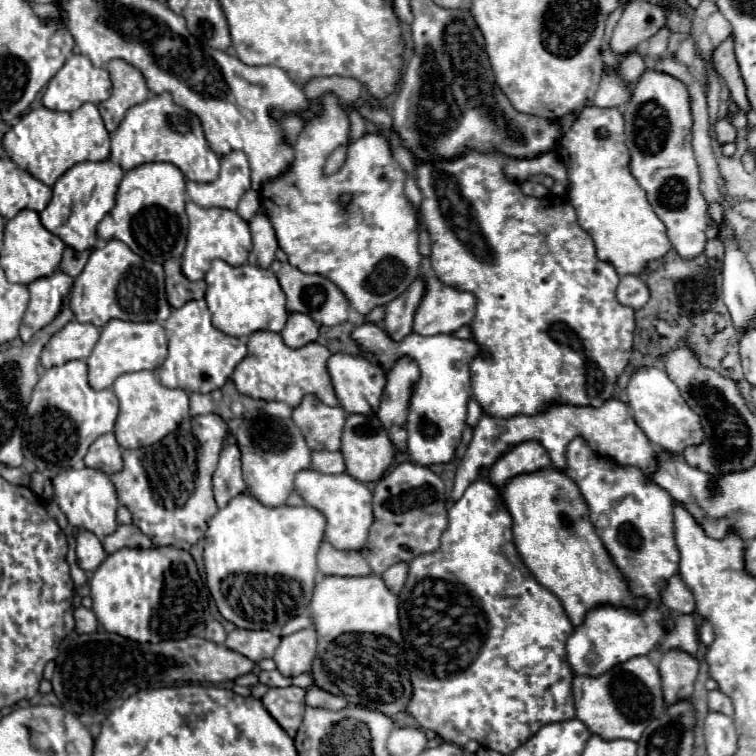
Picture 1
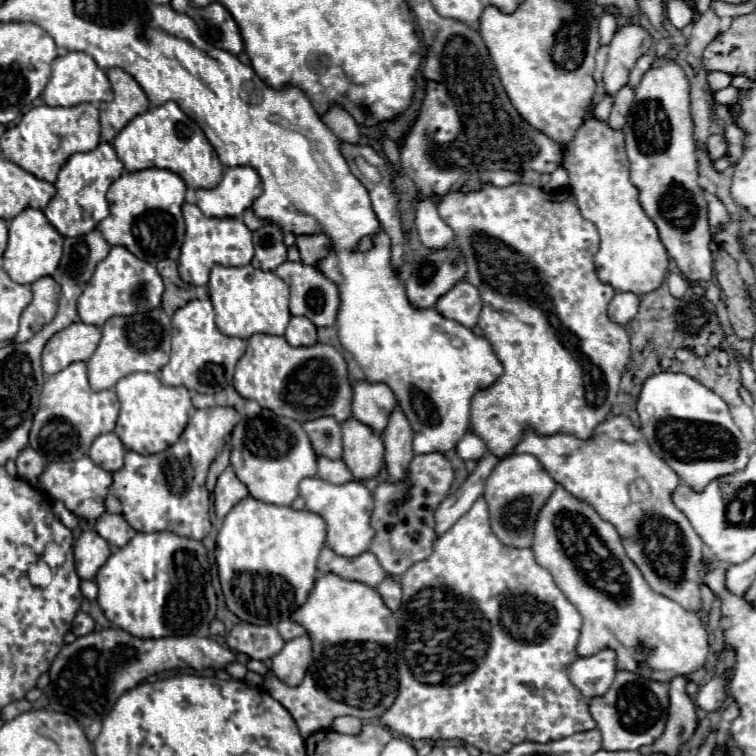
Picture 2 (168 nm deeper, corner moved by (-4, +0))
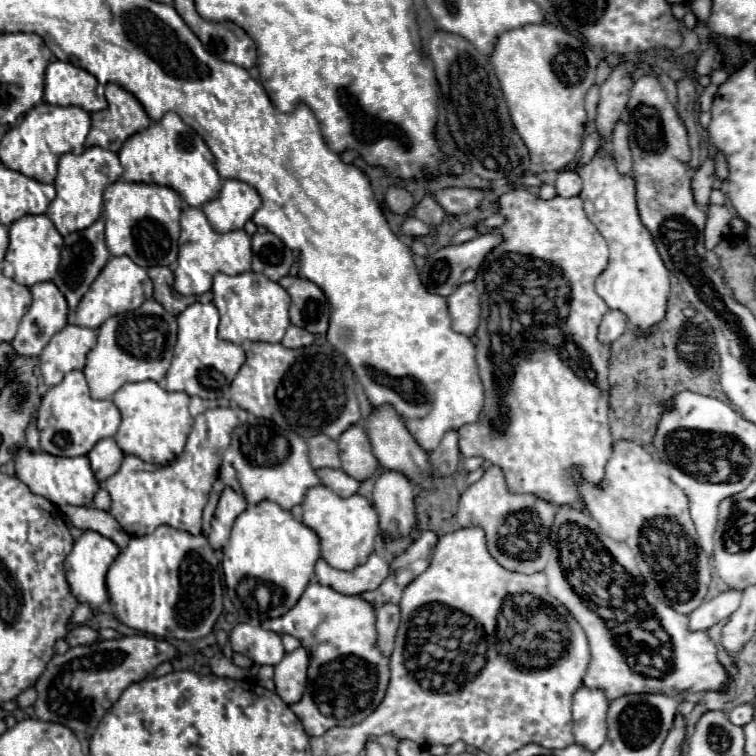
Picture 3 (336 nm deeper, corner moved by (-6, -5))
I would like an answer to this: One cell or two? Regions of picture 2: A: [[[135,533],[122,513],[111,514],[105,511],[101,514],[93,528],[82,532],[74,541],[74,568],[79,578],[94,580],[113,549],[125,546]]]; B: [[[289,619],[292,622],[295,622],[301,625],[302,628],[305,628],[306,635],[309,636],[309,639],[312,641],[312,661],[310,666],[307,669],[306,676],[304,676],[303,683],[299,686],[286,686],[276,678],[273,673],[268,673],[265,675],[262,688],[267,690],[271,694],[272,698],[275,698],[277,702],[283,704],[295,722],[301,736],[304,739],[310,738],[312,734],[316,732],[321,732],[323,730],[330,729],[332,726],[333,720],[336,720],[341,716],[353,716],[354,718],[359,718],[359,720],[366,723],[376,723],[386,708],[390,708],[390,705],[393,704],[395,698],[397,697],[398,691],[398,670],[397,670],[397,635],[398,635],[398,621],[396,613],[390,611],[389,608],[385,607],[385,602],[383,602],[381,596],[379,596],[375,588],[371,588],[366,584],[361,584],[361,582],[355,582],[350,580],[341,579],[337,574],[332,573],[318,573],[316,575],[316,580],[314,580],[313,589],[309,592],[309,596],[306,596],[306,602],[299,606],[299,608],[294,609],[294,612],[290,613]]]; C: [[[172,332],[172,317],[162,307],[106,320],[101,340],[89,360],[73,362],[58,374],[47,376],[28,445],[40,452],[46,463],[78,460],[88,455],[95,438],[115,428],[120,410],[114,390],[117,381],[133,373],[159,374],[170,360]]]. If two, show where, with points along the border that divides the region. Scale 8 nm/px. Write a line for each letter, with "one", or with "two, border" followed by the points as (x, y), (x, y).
A: two, border (93, 527), (103, 538), (113, 548)
B: one
C: two, border (86, 362), (86, 375), (90, 386), (97, 391), (108, 388), (113, 389)

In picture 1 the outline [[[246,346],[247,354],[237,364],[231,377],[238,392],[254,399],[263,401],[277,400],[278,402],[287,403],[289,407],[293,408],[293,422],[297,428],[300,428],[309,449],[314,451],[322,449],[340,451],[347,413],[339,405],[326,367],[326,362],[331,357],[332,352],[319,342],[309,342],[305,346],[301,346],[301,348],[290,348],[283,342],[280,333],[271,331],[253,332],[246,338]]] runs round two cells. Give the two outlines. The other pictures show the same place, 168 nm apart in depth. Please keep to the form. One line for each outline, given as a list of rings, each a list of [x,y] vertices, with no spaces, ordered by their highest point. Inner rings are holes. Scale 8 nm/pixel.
[[[271,331],[253,332],[246,338],[247,354],[233,371],[232,382],[244,396],[263,401],[277,400],[296,407],[305,395],[317,396],[325,405],[339,405],[337,395],[326,367],[330,350],[319,342],[309,342],[301,348],[290,348],[280,333]]]
[[[312,394],[305,395],[293,408],[293,422],[314,451],[340,451],[346,415],[342,406],[325,405]]]

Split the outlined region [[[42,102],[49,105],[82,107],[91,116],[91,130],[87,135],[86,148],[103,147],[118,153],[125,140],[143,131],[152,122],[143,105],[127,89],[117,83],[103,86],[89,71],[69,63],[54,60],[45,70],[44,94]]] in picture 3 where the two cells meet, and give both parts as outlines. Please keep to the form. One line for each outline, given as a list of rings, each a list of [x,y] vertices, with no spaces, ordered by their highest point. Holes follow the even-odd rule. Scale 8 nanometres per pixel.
[[[54,60],[45,70],[42,102],[49,105],[82,107],[90,114],[106,109],[105,86],[89,71]]]
[[[107,83],[105,86],[105,97],[108,103],[106,109],[90,114],[91,116],[91,130],[87,135],[86,148],[91,146],[103,147],[103,149],[110,149],[118,153],[125,140],[131,135],[143,131],[149,127],[152,122],[147,115],[143,105],[135,98],[127,89],[123,89],[117,83]]]

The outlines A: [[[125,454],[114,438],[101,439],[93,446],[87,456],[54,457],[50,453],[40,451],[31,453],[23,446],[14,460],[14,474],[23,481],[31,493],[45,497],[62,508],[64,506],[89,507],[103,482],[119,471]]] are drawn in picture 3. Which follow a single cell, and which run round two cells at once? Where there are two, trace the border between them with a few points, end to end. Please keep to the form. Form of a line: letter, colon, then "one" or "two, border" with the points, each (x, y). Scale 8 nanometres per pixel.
A: two, border (86, 456), (94, 477), (101, 484)

